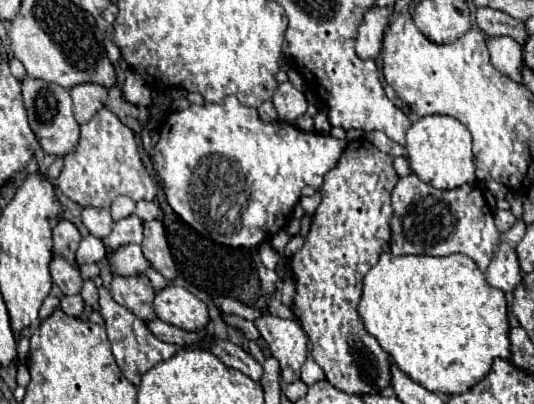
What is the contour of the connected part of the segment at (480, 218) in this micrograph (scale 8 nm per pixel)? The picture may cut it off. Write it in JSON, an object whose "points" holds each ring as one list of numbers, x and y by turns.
{"points":[[415,173,401,177,391,193,393,219,389,247,393,255,469,255,481,271,487,269,493,249,499,243,499,231,493,223,493,211,477,183,457,189,435,189,423,183]]}

